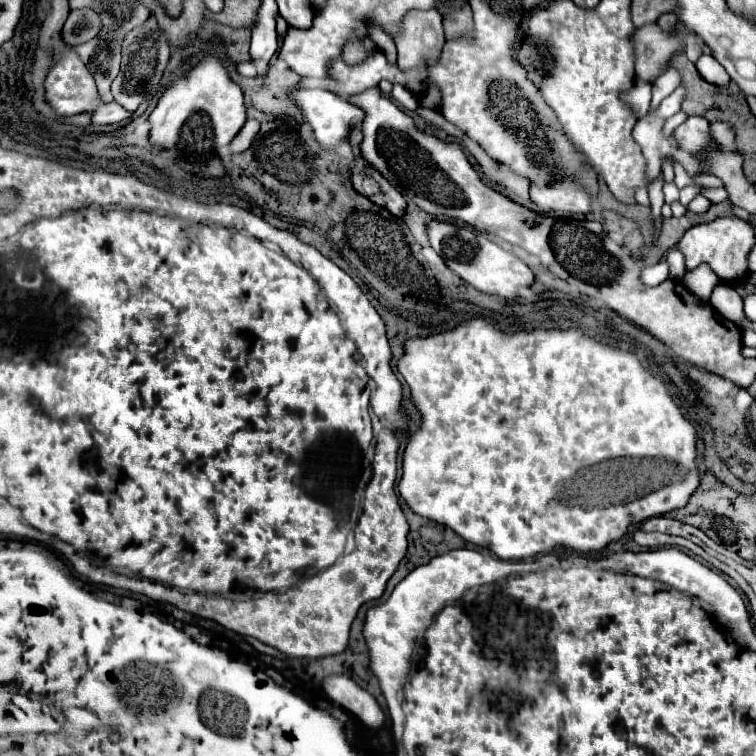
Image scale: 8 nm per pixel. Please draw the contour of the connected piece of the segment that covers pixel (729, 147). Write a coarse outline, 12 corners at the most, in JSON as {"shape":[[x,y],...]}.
{"shape":[[725,121],[711,123],[711,137],[725,153],[737,153],[735,129]]}

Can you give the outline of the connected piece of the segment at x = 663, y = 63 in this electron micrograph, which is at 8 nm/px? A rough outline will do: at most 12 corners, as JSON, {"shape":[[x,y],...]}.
{"shape":[[649,23],[635,33],[637,77],[653,83],[675,51],[697,61],[699,35]]}

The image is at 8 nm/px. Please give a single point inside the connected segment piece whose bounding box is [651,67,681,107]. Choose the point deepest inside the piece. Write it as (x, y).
(670, 79)

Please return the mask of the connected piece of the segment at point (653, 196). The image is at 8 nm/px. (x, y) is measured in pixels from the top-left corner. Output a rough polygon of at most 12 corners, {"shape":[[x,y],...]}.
{"shape":[[663,175],[649,185],[651,217],[659,221],[663,197]]}

